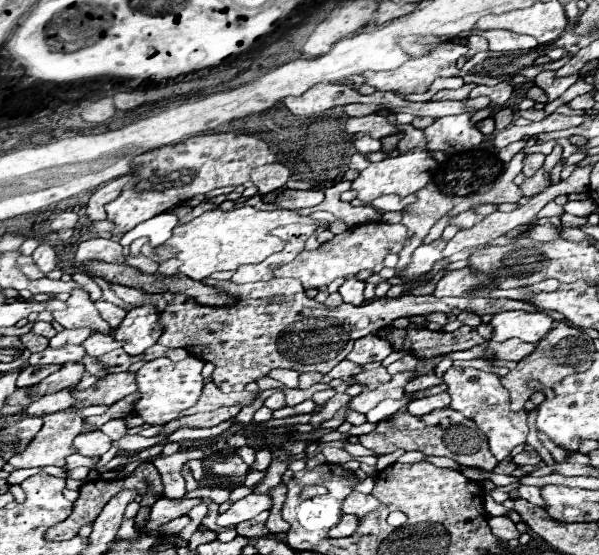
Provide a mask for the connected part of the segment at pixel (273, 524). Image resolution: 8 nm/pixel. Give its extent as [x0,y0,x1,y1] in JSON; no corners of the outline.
[267,513,289,537]

